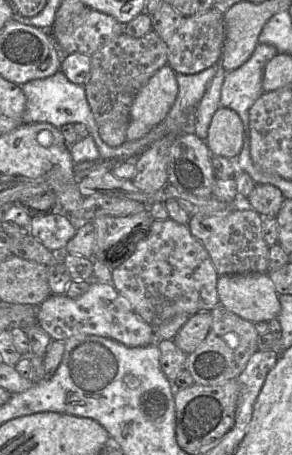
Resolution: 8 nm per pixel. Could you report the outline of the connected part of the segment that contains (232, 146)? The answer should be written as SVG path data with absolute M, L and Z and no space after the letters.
M220 106L211 120L205 142L212 155L235 160L244 142L244 126L239 115Z

